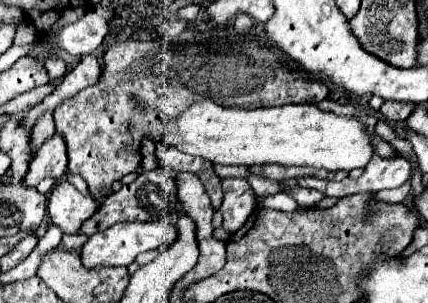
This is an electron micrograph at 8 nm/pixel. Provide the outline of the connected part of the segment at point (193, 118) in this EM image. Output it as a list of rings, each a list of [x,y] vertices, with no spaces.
[[[201,99],[193,103],[185,113],[169,123],[169,131],[163,137],[165,145],[175,145],[179,151],[189,155],[199,155],[215,165],[309,165],[315,169],[329,171],[351,171],[365,167],[375,155],[375,145],[369,137],[367,127],[361,119],[351,115],[337,115],[331,111],[321,111],[317,105],[283,105],[267,109],[231,109],[215,105],[213,101]]]

